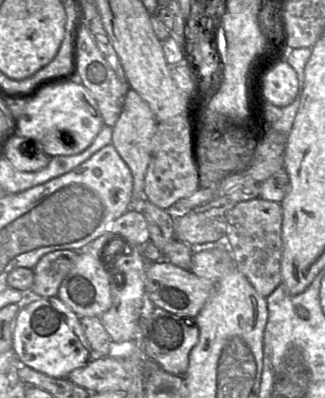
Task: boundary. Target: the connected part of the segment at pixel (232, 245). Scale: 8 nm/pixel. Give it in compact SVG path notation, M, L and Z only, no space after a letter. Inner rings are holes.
M260 197L238 203L227 214L227 233L224 240L227 249L237 270L265 298L282 282L282 220L281 203Z

